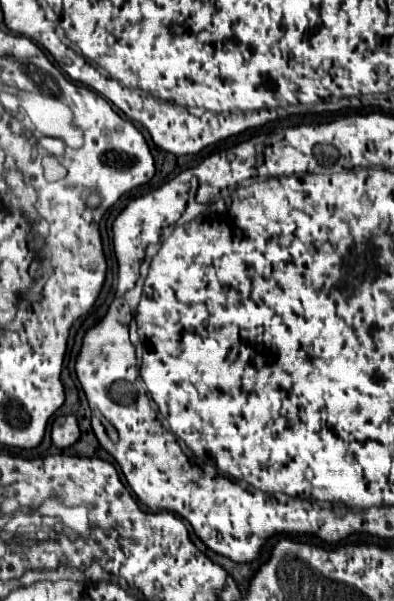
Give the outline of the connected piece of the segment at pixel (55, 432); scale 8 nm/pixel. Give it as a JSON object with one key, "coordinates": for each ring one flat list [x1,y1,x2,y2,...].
{"coordinates":[[57,416,51,426,51,438,57,448,69,448,79,440,81,432,75,416]]}

